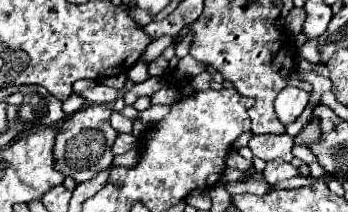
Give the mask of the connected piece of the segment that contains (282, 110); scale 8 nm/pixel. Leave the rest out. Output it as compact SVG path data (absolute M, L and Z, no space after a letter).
M285 86L277 100L275 100L275 112L279 116L279 120L287 126L291 122L295 122L301 112L305 110L307 106L307 100L309 100L309 94L301 88L295 88L295 86Z

